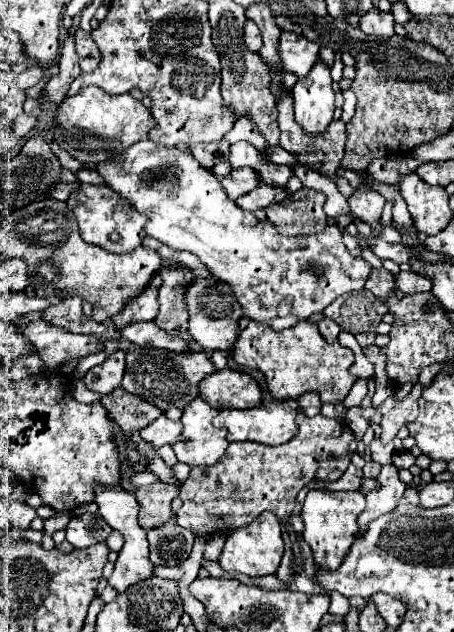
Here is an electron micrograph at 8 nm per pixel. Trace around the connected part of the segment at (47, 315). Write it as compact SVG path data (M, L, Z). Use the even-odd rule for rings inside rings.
M77 297L63 299L59 305L47 307L43 311L43 319L47 323L65 327L67 331L73 331L73 333L97 333L97 335L103 335L107 339L119 339L121 337L117 329L105 329L101 323L87 319L81 311L81 305L83 305L83 301Z

